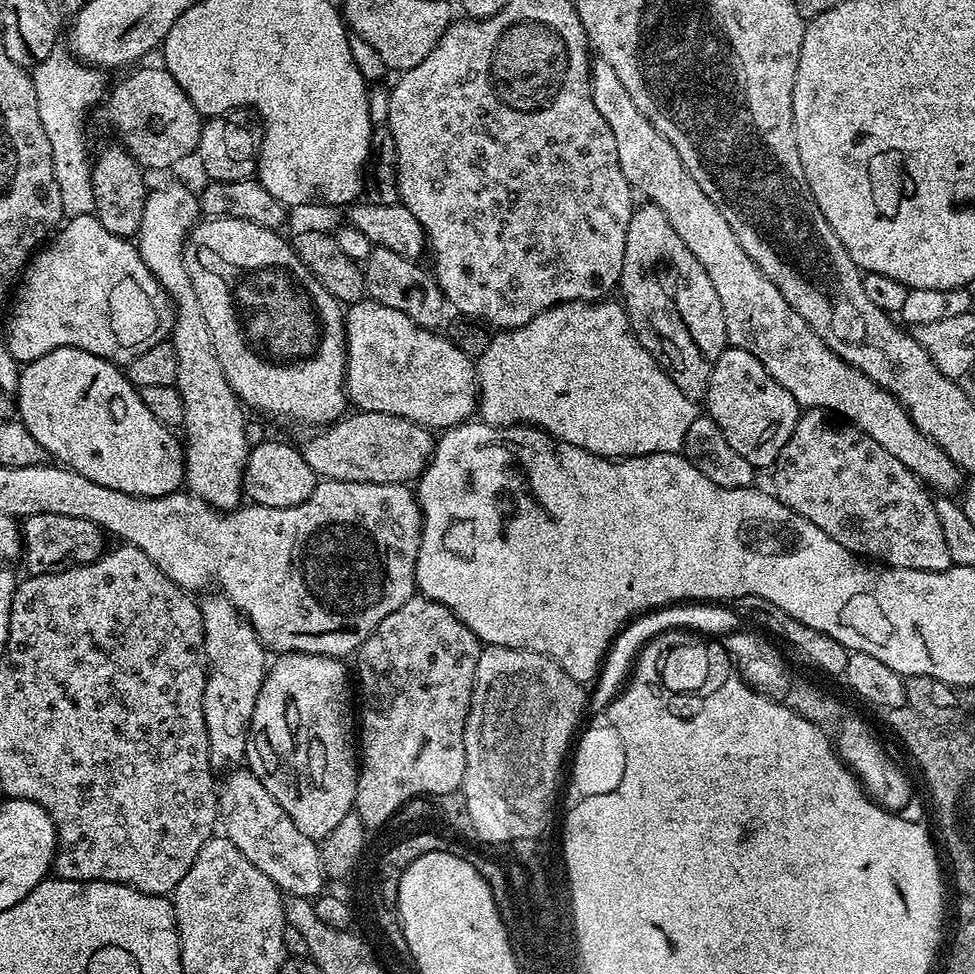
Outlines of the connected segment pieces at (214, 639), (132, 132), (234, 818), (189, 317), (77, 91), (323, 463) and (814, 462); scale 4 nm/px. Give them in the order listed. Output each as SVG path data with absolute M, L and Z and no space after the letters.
M215 594L216 596L205 595L199 601L200 613L202 614L202 622L204 623L204 659L206 661L206 679L204 681L204 717L206 718L206 734L208 735L208 753L210 754L210 762L213 769L223 770L231 769L233 766L239 765L245 759L248 750L248 731L250 730L250 722L254 718L254 706L258 702L258 694L264 685L264 677L270 667L270 660L267 660L266 649L262 641L256 637L256 631L252 625L244 619L240 609L235 608L225 596L222 594Z
M157 66L157 68L140 68L137 72L129 71L125 80L120 80L111 85L110 95L103 101L104 116L112 123L112 128L116 131L119 143L133 158L140 167L145 170L151 168L172 168L179 160L184 160L188 155L195 153L200 147L200 130L202 127L202 117L200 111L186 98L186 90L174 82L174 78L168 73L167 68Z
M233 767L225 776L228 777L218 788L218 820L223 835L234 842L266 878L273 880L281 893L305 898L321 895L325 891L326 877L317 841L306 838L306 834L290 822L290 814L270 798L266 786L262 786L247 767Z
M186 185L153 187L142 210L138 247L142 262L146 262L150 274L154 274L172 299L174 319L170 342L178 356L178 378L174 386L184 403L182 432L186 439L182 447L187 491L205 500L211 508L231 510L241 507L245 495L244 464L248 461L250 439L244 425L245 409L230 382L226 382L226 374L222 374L222 366L214 354L214 342L210 342L206 318L202 318L202 306L198 306L198 294L194 294L194 282L190 282L184 261L188 233L196 227L201 216L197 193L191 192Z
M57 50L49 54L41 64L36 65L31 69L30 75L34 82L34 94L38 102L38 118L42 118L42 130L46 130L46 138L50 141L50 154L54 162L54 178L58 182L58 194L62 194L62 210L65 217L71 218L74 216L90 216L96 211L96 203L94 202L94 190L92 189L92 164L90 163L90 156L88 160L88 148L84 145L84 119L88 116L88 111L91 110L94 104L99 105L105 99L106 89L109 87L110 80L107 80L105 69L93 68L91 64L85 64L83 60L76 59L75 55L66 53L63 50Z
M356 410L313 432L316 433L305 444L301 443L299 450L306 458L306 466L326 480L411 485L419 481L436 449L436 440L429 429L381 412Z
M822 408L801 411L794 434L790 434L786 446L782 446L772 474L774 494L787 508L814 522L818 530L826 530L826 534L830 534L838 546L846 546L846 550L854 555L890 568L941 572L953 567L929 489L909 468L902 466L894 454L882 450L882 446L878 446L870 434L837 418L833 413Z

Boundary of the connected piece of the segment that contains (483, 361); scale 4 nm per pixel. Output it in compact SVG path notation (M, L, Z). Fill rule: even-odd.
M612 298L556 304L553 308L547 308L542 314L530 318L530 322L526 322L522 326L511 330L497 331L489 339L486 350L475 361L475 365L478 416L483 423L495 428L515 428L517 426L541 428L554 438L558 438L562 442L570 442L570 446L578 446L595 456L623 458L626 456L649 456L655 452L680 452L684 447L686 430L690 430L690 422L694 422L694 418L698 415L697 401L686 398L686 394L682 394L682 390L678 390L678 386L674 386L674 382L670 382L670 378L658 366L656 359L641 346L638 338L633 334L623 303Z

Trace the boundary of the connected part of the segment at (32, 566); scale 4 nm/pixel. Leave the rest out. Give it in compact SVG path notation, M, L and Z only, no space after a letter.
M34 514L22 520L22 565L28 576L62 572L78 564L89 564L106 551L106 533L86 518L66 518L66 514Z

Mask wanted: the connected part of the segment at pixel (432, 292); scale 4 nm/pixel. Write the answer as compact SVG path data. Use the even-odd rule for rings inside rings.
M373 247L370 258L362 264L364 291L371 299L382 302L382 306L394 306L394 310L402 310L402 314L406 314L406 318L410 318L418 326L436 330L439 329L440 323L445 323L444 291L425 269L424 273L419 268L420 266L417 261L402 258L402 254L394 254L394 250Z

